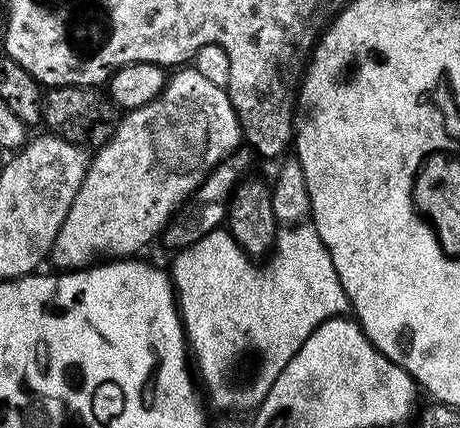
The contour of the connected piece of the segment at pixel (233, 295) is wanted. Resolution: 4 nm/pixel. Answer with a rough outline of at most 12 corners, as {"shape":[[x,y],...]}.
{"shape":[[310,224],[266,270],[226,228],[172,281],[218,410],[255,411],[321,322],[351,309]]}

